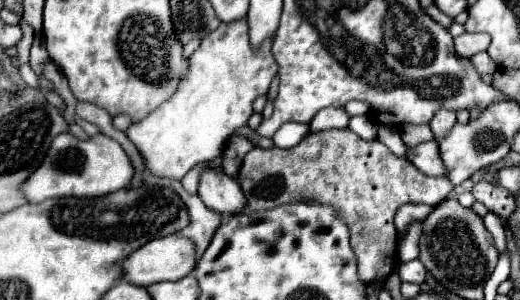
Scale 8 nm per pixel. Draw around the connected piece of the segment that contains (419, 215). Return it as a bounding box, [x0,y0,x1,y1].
[394,204,432,240]

